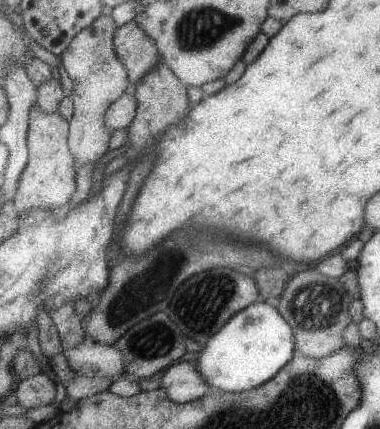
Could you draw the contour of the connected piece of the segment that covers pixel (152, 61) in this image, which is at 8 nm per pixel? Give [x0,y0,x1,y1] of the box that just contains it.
[115,19,164,85]

